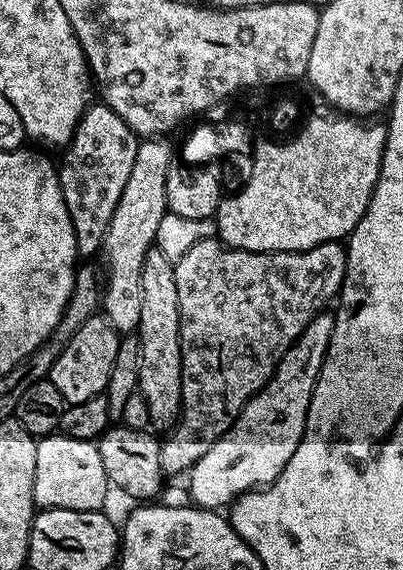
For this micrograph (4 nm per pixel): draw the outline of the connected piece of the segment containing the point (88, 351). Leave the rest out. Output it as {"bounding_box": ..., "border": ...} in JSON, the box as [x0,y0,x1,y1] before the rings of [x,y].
{"bounding_box":[47,315,121,405],"border":[[[101,315],[87,319],[87,323],[83,323],[83,327],[75,331],[75,335],[67,343],[59,359],[55,359],[47,378],[58,388],[66,405],[84,403],[87,399],[100,397],[106,392],[121,340],[113,324]]]}

